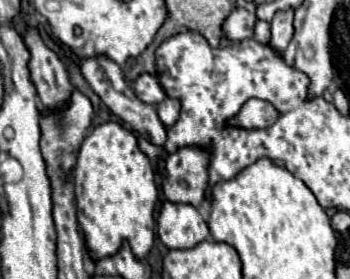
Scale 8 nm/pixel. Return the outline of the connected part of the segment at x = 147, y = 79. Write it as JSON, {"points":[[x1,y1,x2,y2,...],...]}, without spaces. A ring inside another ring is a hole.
{"points":[[140,75,138,79,134,79,132,83,132,89,136,93,136,97,148,105,156,105,160,103,162,99,166,99,166,93,162,91,162,85,158,83,158,79,154,75]]}

